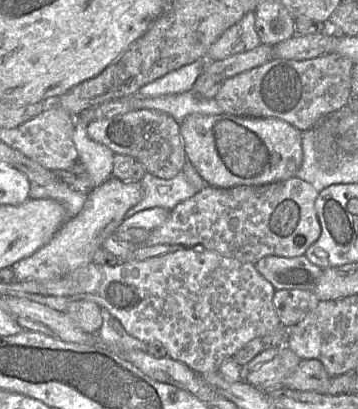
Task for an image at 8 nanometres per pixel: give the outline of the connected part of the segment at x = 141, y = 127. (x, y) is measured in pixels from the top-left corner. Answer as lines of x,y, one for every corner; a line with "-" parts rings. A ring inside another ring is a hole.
140,109
110,119
92,121
86,131
91,140
105,145
114,154
128,155
138,160
147,173
161,179
172,179
182,171
186,161
179,124
166,113

